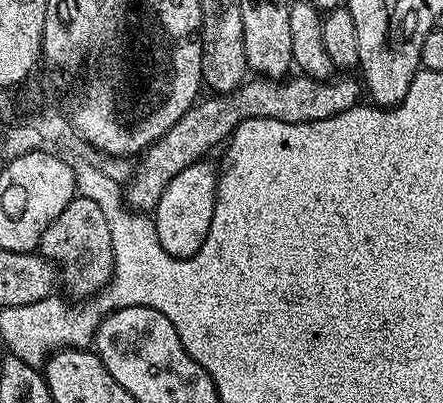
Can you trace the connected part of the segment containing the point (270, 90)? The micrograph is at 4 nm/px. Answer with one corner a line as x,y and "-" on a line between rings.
296,74
295,79
291,78
251,77
236,91
215,93
210,96
212,99
200,98
195,106
188,109
185,117
177,121
177,125
170,127
134,160
130,178
125,183
126,206
136,213
154,212
157,201
161,201
161,193
165,193
165,185
169,185
169,181
173,181
181,169
200,162
206,156
203,155
206,151
230,139
240,119
272,119
286,123
325,121
329,117
337,117
337,113
345,113
360,102
361,83
358,78
311,79
301,74

